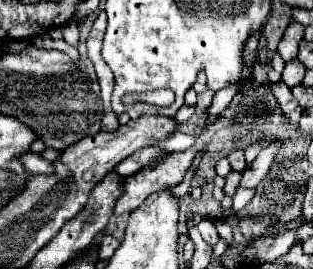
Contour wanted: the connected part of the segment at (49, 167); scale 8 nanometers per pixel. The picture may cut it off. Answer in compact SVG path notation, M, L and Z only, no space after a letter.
M27 152L27 154L23 154L21 156L23 160L23 166L27 168L27 170L31 170L31 172L37 172L37 174L53 174L55 172L55 168L53 168L53 164L51 162L47 162L43 156L39 156L39 154L33 154L33 152Z

